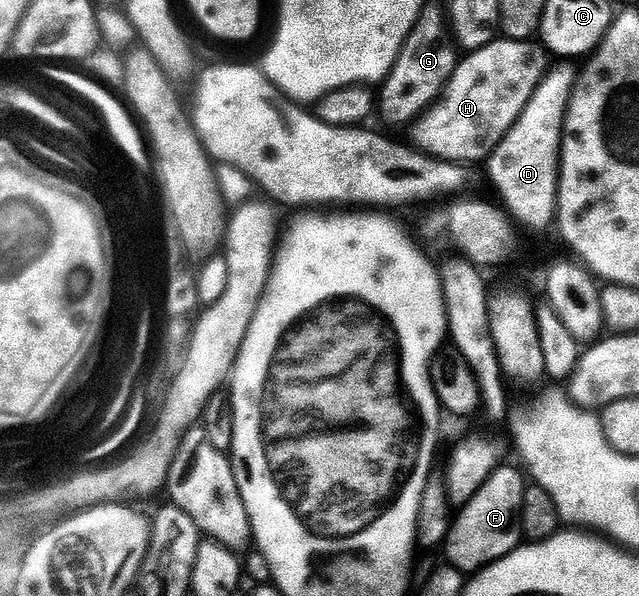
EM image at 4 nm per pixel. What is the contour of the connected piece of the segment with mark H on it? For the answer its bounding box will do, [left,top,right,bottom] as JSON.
[411,38,549,165]

